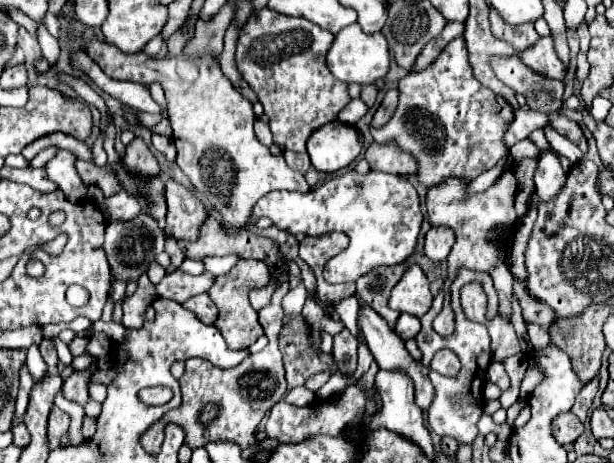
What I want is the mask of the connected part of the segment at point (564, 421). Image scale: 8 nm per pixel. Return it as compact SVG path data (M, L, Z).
M561 413L553 419L553 437L561 445L575 443L581 431L583 431L583 423L573 413Z

